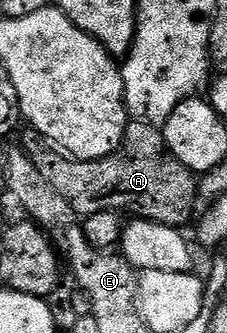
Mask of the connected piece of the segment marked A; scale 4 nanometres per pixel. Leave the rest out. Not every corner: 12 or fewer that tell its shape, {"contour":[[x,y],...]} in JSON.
{"contour":[[131,119],[122,145],[75,160],[27,127],[20,147],[80,218],[181,229],[198,180],[161,127]]}

